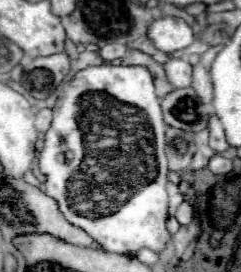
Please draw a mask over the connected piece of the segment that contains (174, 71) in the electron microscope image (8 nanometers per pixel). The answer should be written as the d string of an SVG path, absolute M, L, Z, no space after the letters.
M171 58L165 64L165 72L167 72L167 80L175 86L175 88L187 88L191 86L191 72L193 66L181 58Z

